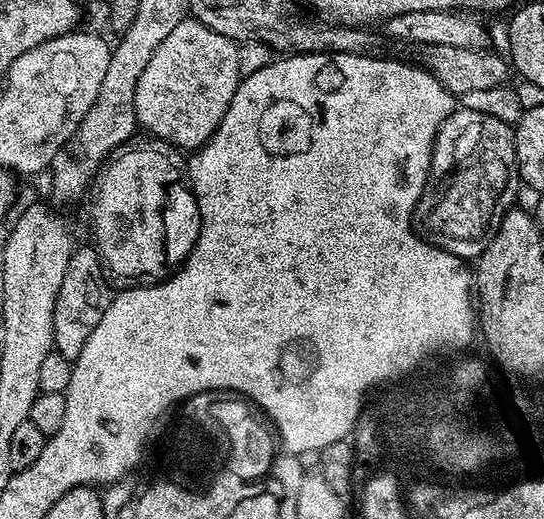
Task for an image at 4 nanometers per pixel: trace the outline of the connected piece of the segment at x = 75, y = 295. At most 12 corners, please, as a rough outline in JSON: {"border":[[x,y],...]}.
{"border":[[76,246],[53,313],[54,350],[76,360],[113,290],[94,246]]}

